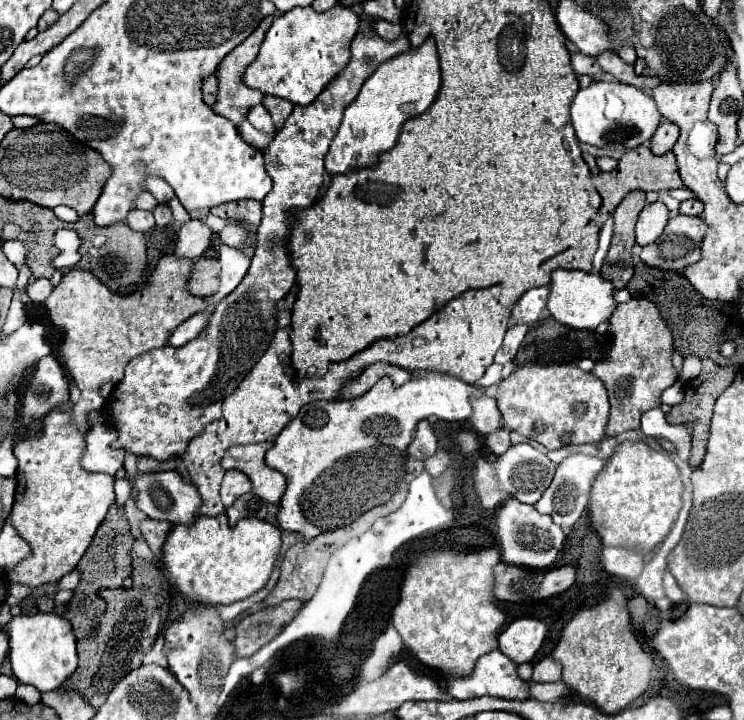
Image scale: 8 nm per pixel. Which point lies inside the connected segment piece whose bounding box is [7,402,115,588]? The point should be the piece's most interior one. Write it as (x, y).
(58, 507)

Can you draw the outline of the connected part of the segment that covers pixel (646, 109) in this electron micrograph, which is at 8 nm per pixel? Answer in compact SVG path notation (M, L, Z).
M591 82L587 88L579 88L571 102L571 124L579 142L607 148L607 150L629 150L651 140L661 114L651 96L643 90L623 82Z

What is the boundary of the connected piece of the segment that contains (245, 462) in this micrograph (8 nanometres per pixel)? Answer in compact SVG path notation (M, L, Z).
M259 442L259 444L245 444L245 446L231 446L223 458L223 468L235 468L245 472L253 482L253 492L269 502L279 504L287 480L281 472L269 468L265 464L265 452L271 448L271 442Z

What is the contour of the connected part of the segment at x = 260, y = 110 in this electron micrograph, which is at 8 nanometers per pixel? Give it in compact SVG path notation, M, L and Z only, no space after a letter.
M257 104L249 110L247 114L247 120L261 132L267 132L267 134L275 134L275 126L271 122L271 114L265 110L263 104Z

